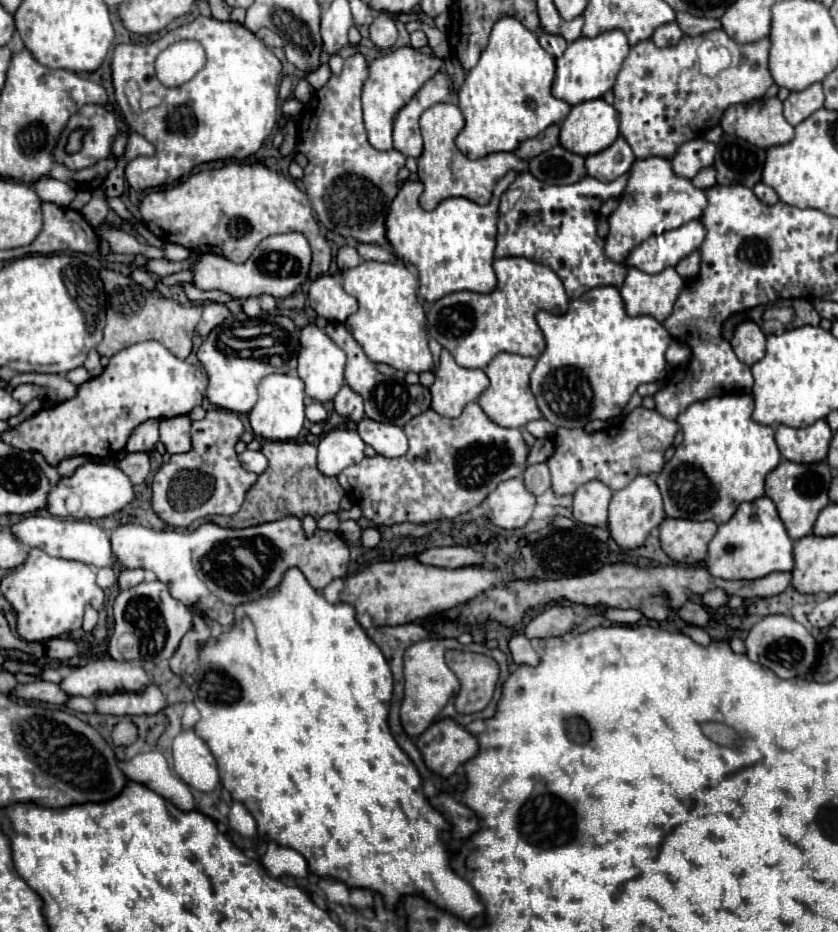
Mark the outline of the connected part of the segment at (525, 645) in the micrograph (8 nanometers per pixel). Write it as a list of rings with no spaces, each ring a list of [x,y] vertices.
[[[516,635],[514,639],[510,639],[508,647],[510,647],[514,663],[518,663],[518,665],[538,665],[540,655],[536,653],[536,649],[530,645],[530,641],[524,635]]]

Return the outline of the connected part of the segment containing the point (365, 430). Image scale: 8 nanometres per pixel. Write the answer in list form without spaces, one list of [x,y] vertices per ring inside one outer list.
[[[364,417],[358,423],[358,433],[364,443],[376,449],[382,457],[402,457],[408,451],[408,439],[404,429],[390,423],[376,423]]]

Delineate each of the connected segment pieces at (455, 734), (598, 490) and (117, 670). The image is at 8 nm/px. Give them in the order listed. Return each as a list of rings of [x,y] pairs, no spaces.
[[[454,719],[436,721],[418,737],[416,745],[428,769],[444,779],[478,753],[476,737]]]
[[[588,481],[574,493],[572,513],[578,523],[602,527],[606,525],[606,511],[612,491],[602,481]]]
[[[102,655],[94,661],[86,661],[74,667],[68,677],[62,679],[60,687],[68,695],[82,695],[94,699],[94,693],[114,693],[114,689],[142,689],[152,679],[142,667],[132,667],[126,661],[114,661]]]

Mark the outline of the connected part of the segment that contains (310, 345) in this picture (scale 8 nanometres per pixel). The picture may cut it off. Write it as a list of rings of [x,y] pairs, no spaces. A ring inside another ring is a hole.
[[[306,325],[300,333],[300,355],[298,355],[298,377],[306,385],[306,395],[314,401],[328,403],[336,397],[344,385],[346,353],[316,325]]]

